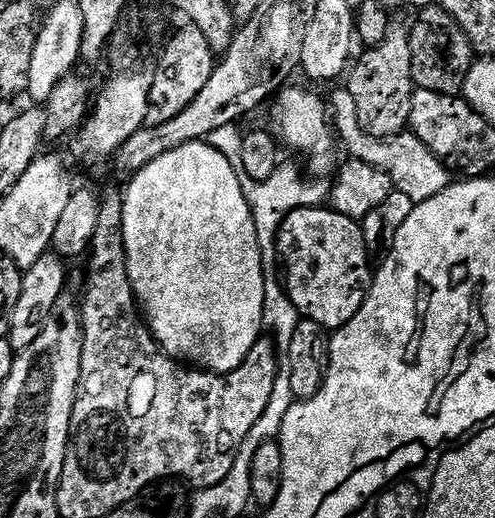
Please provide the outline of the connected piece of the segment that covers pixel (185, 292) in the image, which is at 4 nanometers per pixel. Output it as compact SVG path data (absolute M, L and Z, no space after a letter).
M202 141L179 145L179 149L155 157L155 161L136 171L129 188L123 191L121 232L133 296L158 347L186 365L226 375L243 365L247 353L263 335L263 239L255 227L239 177L235 177L234 160L211 144Z

